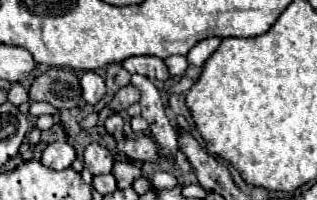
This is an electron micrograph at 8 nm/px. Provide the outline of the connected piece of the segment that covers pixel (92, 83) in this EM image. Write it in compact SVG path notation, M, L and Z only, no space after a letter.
M85 72L81 76L81 88L83 88L83 98L89 104L97 104L105 96L105 80L97 72Z

